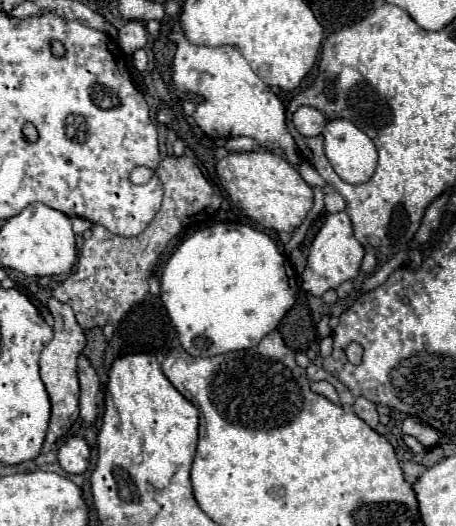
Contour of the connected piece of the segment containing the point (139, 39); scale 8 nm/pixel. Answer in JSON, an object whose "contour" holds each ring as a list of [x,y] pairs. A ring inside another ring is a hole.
{"contour":[[[129,21],[117,33],[117,43],[125,55],[133,55],[137,49],[143,49],[147,43],[147,31],[143,21]]]}

